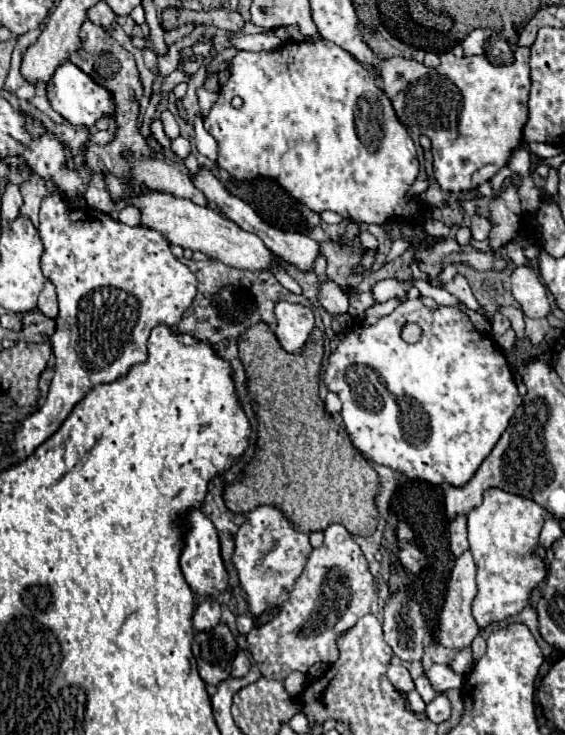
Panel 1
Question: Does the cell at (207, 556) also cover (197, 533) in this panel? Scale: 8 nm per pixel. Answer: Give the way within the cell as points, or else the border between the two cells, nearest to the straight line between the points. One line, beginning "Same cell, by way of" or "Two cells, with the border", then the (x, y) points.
Same cell, by way of (204, 544)

